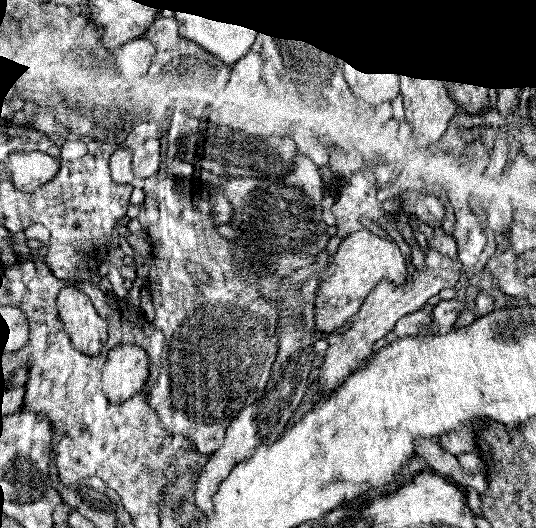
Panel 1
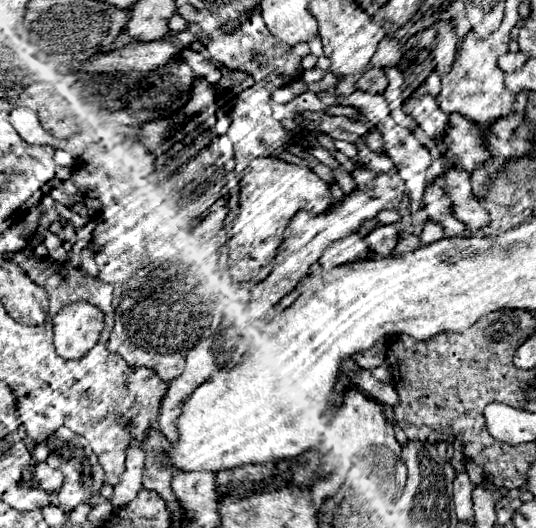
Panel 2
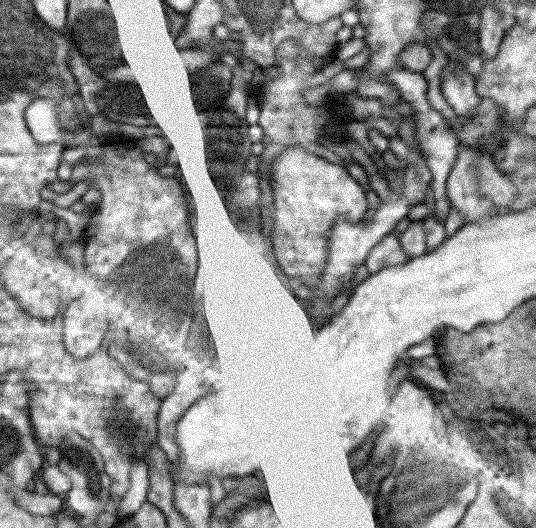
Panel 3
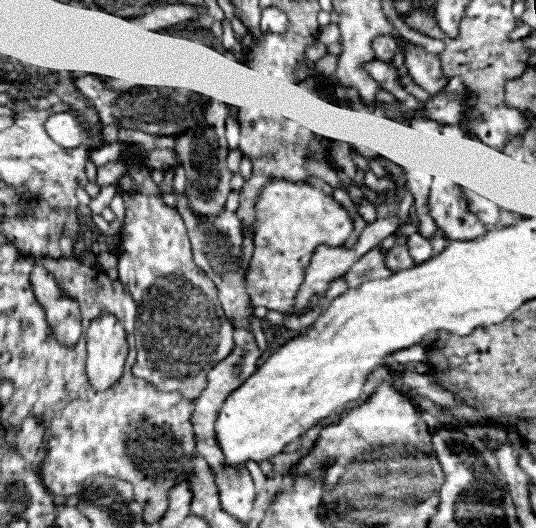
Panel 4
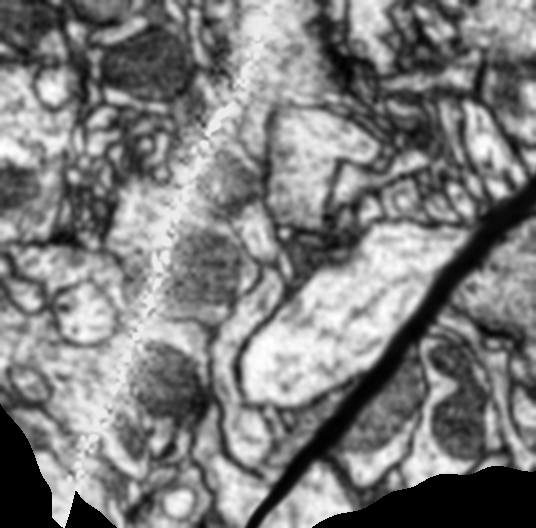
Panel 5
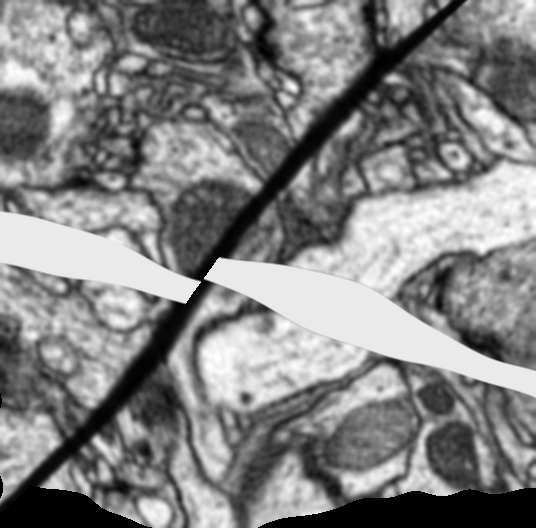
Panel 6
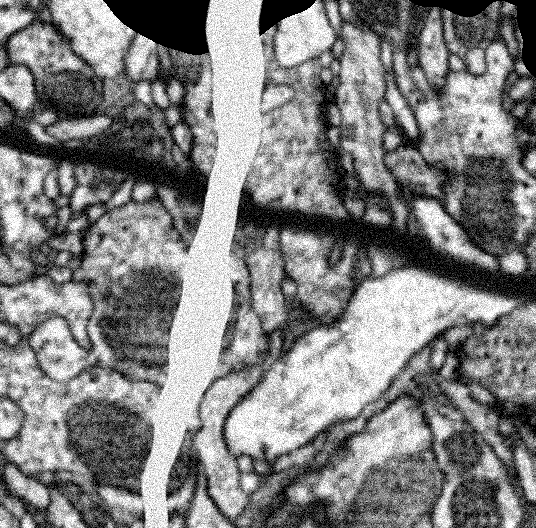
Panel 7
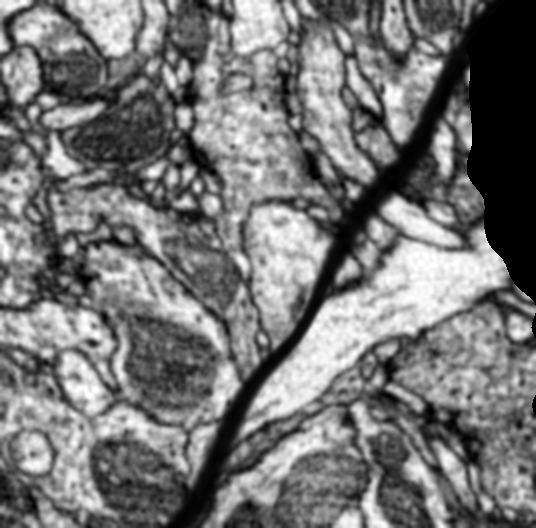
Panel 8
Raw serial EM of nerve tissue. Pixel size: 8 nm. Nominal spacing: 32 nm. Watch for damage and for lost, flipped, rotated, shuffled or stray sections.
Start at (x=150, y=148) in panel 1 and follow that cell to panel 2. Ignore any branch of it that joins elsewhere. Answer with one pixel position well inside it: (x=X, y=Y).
(x=39, y=98)

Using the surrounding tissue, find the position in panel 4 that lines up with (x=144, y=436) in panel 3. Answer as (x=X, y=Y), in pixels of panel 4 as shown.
(x=179, y=449)

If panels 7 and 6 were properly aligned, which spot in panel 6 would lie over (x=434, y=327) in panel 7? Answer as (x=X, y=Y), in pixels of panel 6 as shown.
(x=429, y=255)

